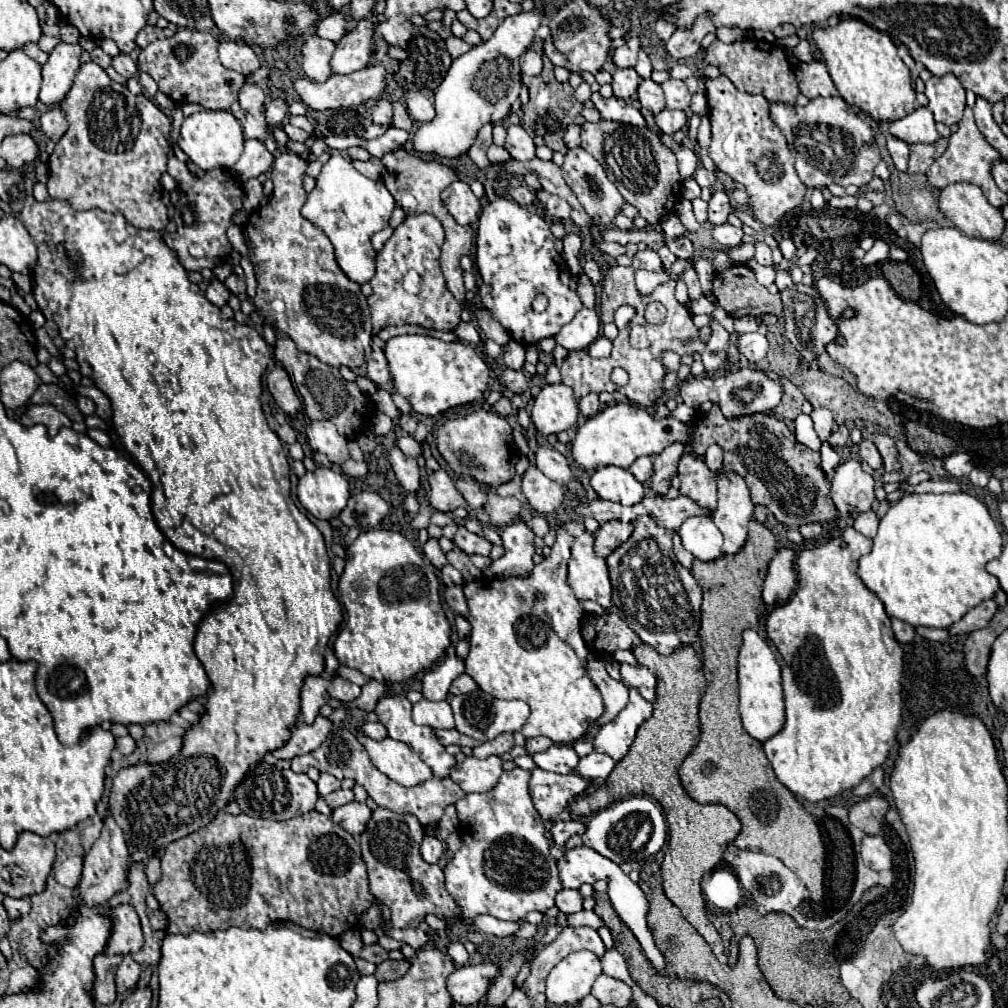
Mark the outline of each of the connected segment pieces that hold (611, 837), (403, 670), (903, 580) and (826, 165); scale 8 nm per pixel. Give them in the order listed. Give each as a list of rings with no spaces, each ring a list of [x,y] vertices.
[[[631,796],[613,802],[609,808],[597,812],[589,820],[587,832],[581,838],[587,848],[593,848],[595,852],[613,860],[615,864],[623,864],[631,860],[643,864],[649,856],[657,854],[663,848],[667,840],[667,826],[663,812],[655,806],[653,800],[649,800],[647,796]]]
[[[367,530],[367,532],[361,532],[359,538],[347,548],[347,556],[345,556],[345,570],[341,574],[341,580],[339,580],[339,596],[341,596],[341,602],[347,610],[347,628],[342,629],[337,635],[337,640],[333,644],[333,650],[335,650],[335,656],[339,658],[341,664],[349,666],[349,668],[355,668],[359,672],[363,672],[367,678],[373,678],[373,680],[379,680],[379,682],[407,682],[411,680],[413,676],[417,676],[419,672],[425,672],[429,670],[445,652],[445,648],[449,646],[449,636],[451,636],[451,626],[445,618],[445,612],[443,612],[443,606],[441,606],[441,598],[439,598],[439,580],[435,576],[435,566],[421,554],[415,550],[415,546],[403,538],[399,532],[393,532],[393,530]]]
[[[965,492],[905,494],[879,522],[877,536],[873,538],[873,550],[859,560],[857,576],[873,594],[877,594],[891,618],[899,618],[911,626],[949,628],[967,610],[993,598],[999,590],[997,578],[985,570],[985,564],[1001,556],[1001,542],[1003,538],[989,516],[987,506],[975,496]]]
[[[813,98],[805,108],[771,104],[771,118],[781,128],[795,156],[795,170],[801,182],[809,188],[839,184],[865,186],[873,178],[873,168],[879,164],[879,148],[871,130],[871,120],[865,112],[851,114],[843,98]]]

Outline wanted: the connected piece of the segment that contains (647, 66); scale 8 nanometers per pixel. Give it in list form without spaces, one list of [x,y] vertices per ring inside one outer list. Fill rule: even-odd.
[[[645,52],[639,54],[639,62],[637,62],[635,70],[637,70],[637,74],[639,74],[641,78],[645,78],[645,80],[651,78],[651,62],[649,62],[649,58],[647,58]]]

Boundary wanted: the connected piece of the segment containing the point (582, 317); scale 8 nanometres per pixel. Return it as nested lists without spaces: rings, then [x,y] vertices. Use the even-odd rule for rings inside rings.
[[[583,308],[575,314],[575,318],[561,328],[555,336],[557,344],[565,350],[587,350],[599,336],[599,316],[595,310]]]

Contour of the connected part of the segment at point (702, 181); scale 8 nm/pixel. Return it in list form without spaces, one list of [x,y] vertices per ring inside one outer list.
[[[699,166],[699,168],[697,168],[697,172],[693,174],[693,178],[697,180],[697,184],[699,184],[699,186],[707,186],[707,188],[711,188],[711,186],[715,184],[715,180],[717,180],[717,176],[715,176],[713,172],[705,170],[703,166]]]

